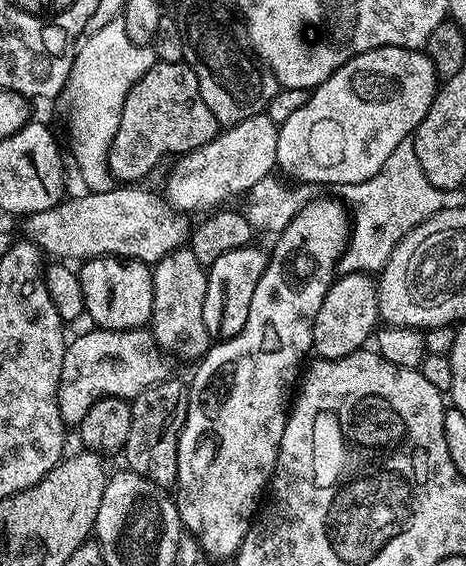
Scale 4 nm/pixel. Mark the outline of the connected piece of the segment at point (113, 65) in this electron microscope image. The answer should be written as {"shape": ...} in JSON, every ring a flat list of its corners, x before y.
{"shape":[[122,17,89,34,77,46,64,93,70,109,72,153,87,192,106,192,114,187,107,155,120,125,124,99,156,62,153,48,132,43,132,39,128,38]]}

